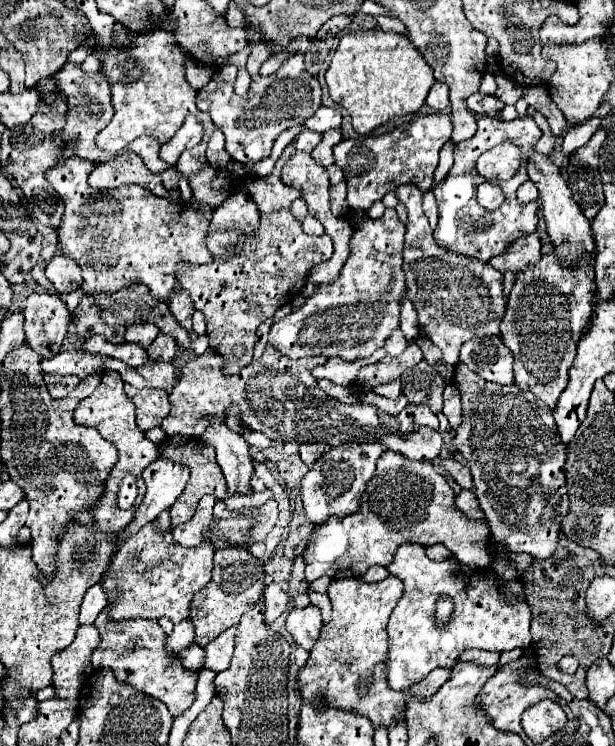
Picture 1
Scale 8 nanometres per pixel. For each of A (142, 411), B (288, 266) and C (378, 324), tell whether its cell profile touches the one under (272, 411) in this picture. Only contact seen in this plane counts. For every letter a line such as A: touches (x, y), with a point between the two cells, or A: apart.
A: touches (169, 410)
B: touches (221, 363)
C: touches (295, 359)

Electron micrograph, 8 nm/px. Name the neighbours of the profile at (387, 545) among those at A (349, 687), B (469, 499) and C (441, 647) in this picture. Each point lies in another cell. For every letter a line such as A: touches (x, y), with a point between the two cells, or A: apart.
A: touches (344, 577)
B: touches (466, 515)
C: touches (401, 545)

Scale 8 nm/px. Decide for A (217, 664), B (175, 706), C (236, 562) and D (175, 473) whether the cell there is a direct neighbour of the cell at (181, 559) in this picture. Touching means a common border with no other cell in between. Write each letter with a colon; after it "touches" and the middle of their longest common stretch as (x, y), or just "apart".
A: apart
B: touches (129, 618)
C: touches (203, 586)
D: touches (134, 533)

